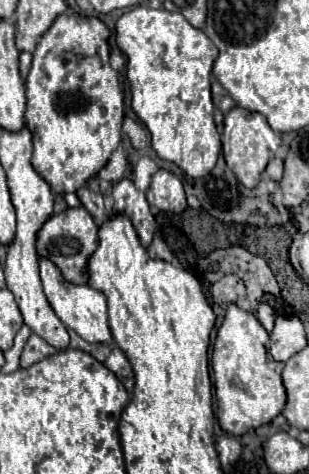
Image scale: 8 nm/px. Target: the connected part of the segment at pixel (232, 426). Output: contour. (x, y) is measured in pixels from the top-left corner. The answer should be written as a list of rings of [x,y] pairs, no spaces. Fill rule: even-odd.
[[[229,305],[217,331],[211,367],[219,403],[217,419],[225,433],[239,437],[249,429],[269,425],[283,411],[287,401],[282,383],[283,363],[273,361],[269,355],[269,335],[255,315],[239,309],[237,305]]]

